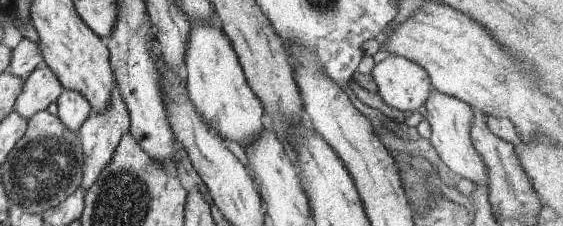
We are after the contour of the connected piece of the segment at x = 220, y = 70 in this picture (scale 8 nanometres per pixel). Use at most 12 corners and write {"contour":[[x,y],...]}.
{"contour":[[189,24],[188,97],[242,158],[264,131],[221,25]]}

